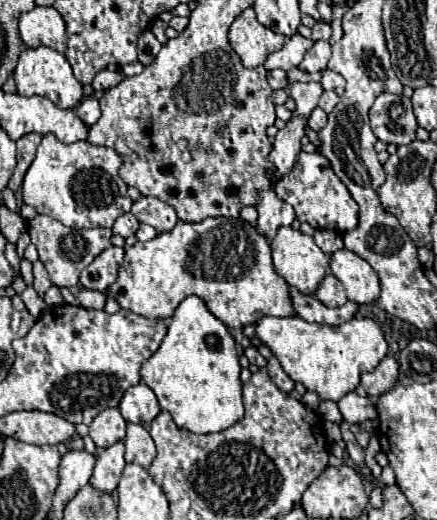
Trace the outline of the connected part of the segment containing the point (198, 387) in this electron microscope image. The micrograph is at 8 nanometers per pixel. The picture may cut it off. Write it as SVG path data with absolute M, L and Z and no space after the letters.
M186 297L174 311L172 323L160 349L142 365L144 383L156 393L158 403L166 409L180 429L192 433L218 433L244 417L240 363L234 337L228 327L216 319L204 299Z

